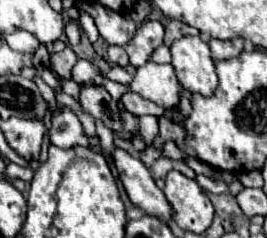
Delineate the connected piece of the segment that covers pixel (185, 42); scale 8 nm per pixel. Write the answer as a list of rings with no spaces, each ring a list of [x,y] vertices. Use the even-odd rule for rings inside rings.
[[[183,36],[171,44],[173,68],[179,84],[201,96],[211,96],[217,88],[215,64],[209,46],[199,36]]]

